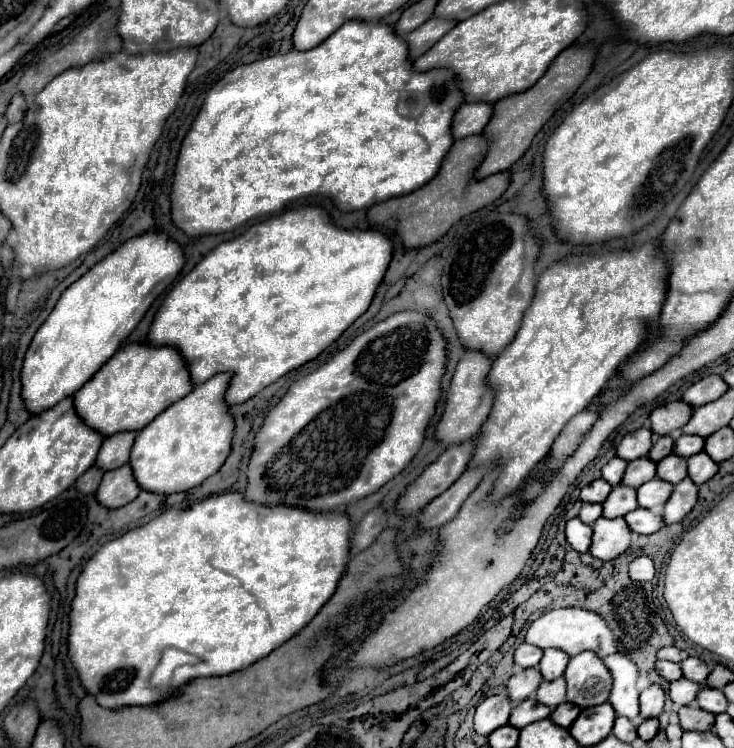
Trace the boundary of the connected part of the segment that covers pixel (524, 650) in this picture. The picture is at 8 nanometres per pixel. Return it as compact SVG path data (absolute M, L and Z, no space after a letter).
M520 644L514 652L514 664L520 668L534 668L542 658L542 650L534 648L532 644Z

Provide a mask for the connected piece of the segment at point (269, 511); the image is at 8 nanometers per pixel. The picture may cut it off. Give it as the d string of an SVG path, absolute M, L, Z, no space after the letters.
M226 492L216 494L200 504L190 506L188 510L166 510L152 522L128 530L120 538L114 538L106 542L82 568L78 580L76 580L76 596L72 600L72 610L68 614L70 618L70 630L68 630L68 656L72 666L78 672L80 684L86 688L94 700L108 710L118 710L126 706L150 706L158 704L162 698L152 698L156 692L150 692L150 672L154 664L158 664L160 654L164 648L178 648L188 654L198 656L202 662L194 666L180 666L174 676L176 684L188 684L194 678L206 678L206 676L224 676L232 674L236 670L244 670L250 664L258 662L260 658L268 656L274 648L282 646L286 640L296 636L326 604L330 598L330 592L334 592L334 584L338 584L338 576L342 574L342 568L346 568L346 560L350 560L350 520L344 512L330 512L326 516L310 516L310 512L298 512L298 508L254 508L254 504L246 504L242 500L240 492Z

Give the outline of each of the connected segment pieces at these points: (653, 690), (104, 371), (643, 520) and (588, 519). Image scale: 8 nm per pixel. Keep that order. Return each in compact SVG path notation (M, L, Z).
M648 686L640 694L640 716L646 718L658 718L664 708L664 690L660 686Z
M132 344L126 348L120 348L76 394L74 394L74 410L78 418L88 424L88 428L94 428L102 438L120 434L120 432L140 432L148 422L152 422L162 410L166 410L170 404L178 402L192 390L190 374L184 366L182 356L170 348L170 346L146 346L146 344Z
M636 508L634 512L626 514L624 520L630 526L630 530L634 530L638 534L654 534L664 526L662 518L656 512L644 510L644 508Z
M584 504L578 518L586 524L594 524L602 516L602 504Z

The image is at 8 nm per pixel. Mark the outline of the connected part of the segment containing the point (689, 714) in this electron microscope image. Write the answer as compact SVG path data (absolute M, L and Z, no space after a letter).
M682 706L678 710L680 716L680 726L684 730L696 730L696 732L706 732L712 728L714 724L714 714L712 712L704 712L698 706Z

